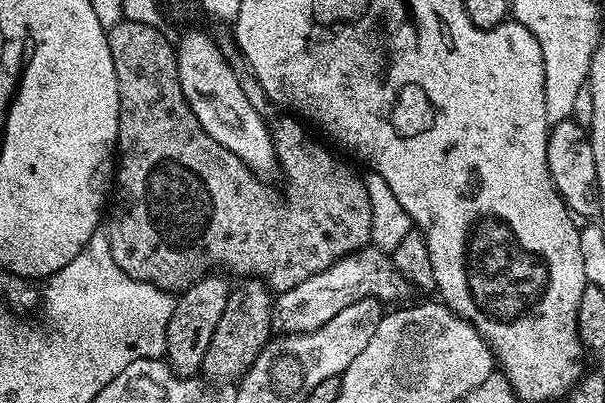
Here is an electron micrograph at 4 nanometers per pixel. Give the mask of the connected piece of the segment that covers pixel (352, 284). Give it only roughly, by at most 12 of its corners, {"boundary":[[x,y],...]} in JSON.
{"boundary":[[371,244],[273,299],[270,324],[307,334],[356,300],[412,294]]}

